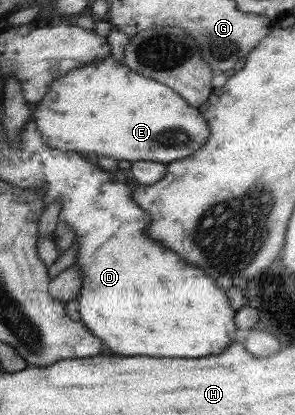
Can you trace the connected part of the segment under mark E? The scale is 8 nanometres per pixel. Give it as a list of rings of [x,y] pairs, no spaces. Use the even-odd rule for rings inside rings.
[[[110,55],[101,62],[72,68],[59,80],[51,82],[49,94],[43,96],[43,100],[37,104],[37,110],[33,112],[43,144],[53,150],[75,150],[79,154],[93,152],[95,156],[111,156],[115,160],[127,160],[130,163],[155,160],[159,164],[169,164],[173,160],[191,156],[191,152],[196,154],[211,134],[203,116],[196,108],[186,104],[174,90],[129,70],[123,64],[115,64]]]

